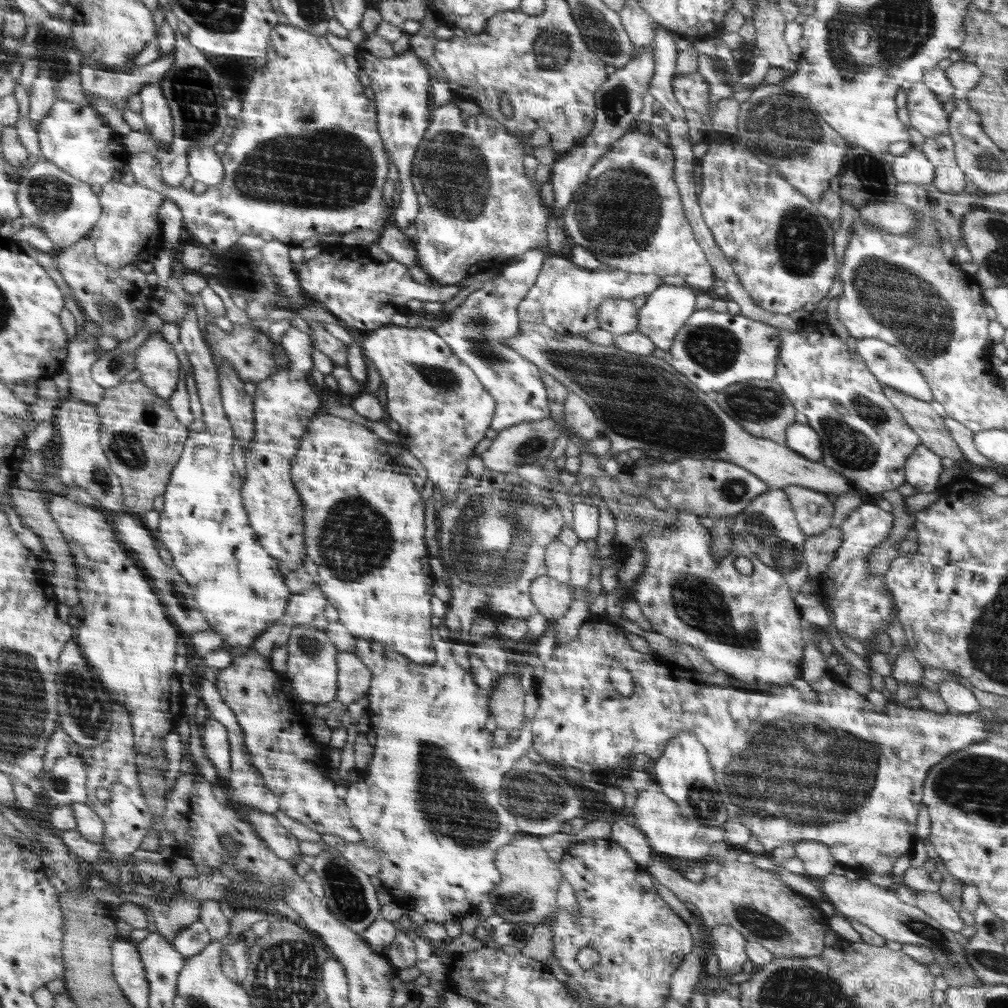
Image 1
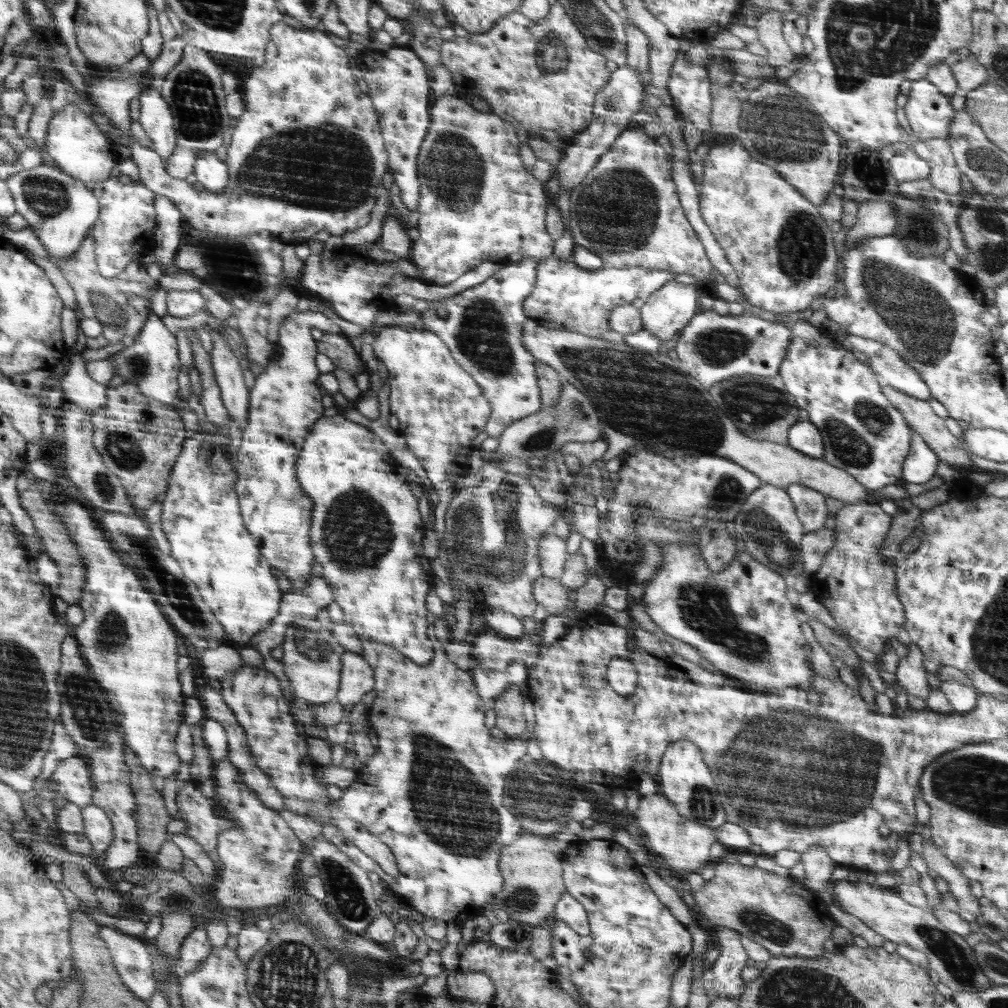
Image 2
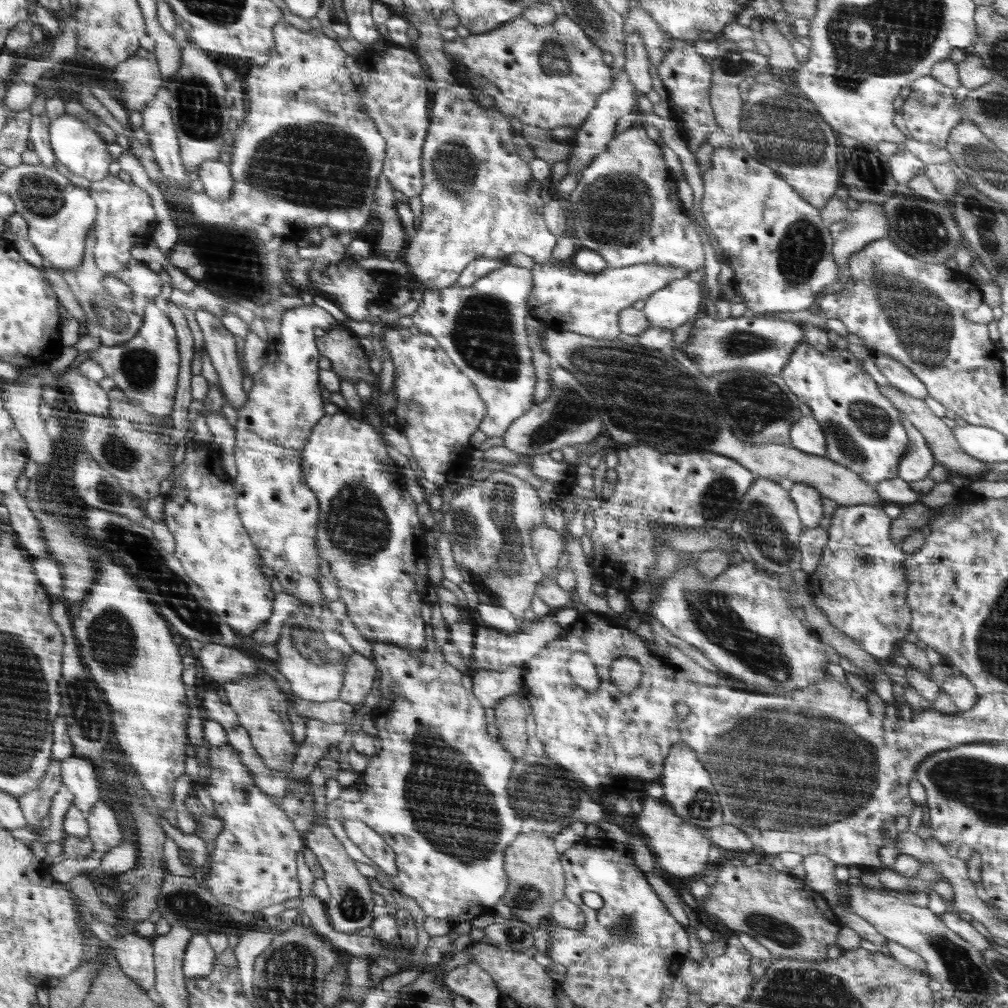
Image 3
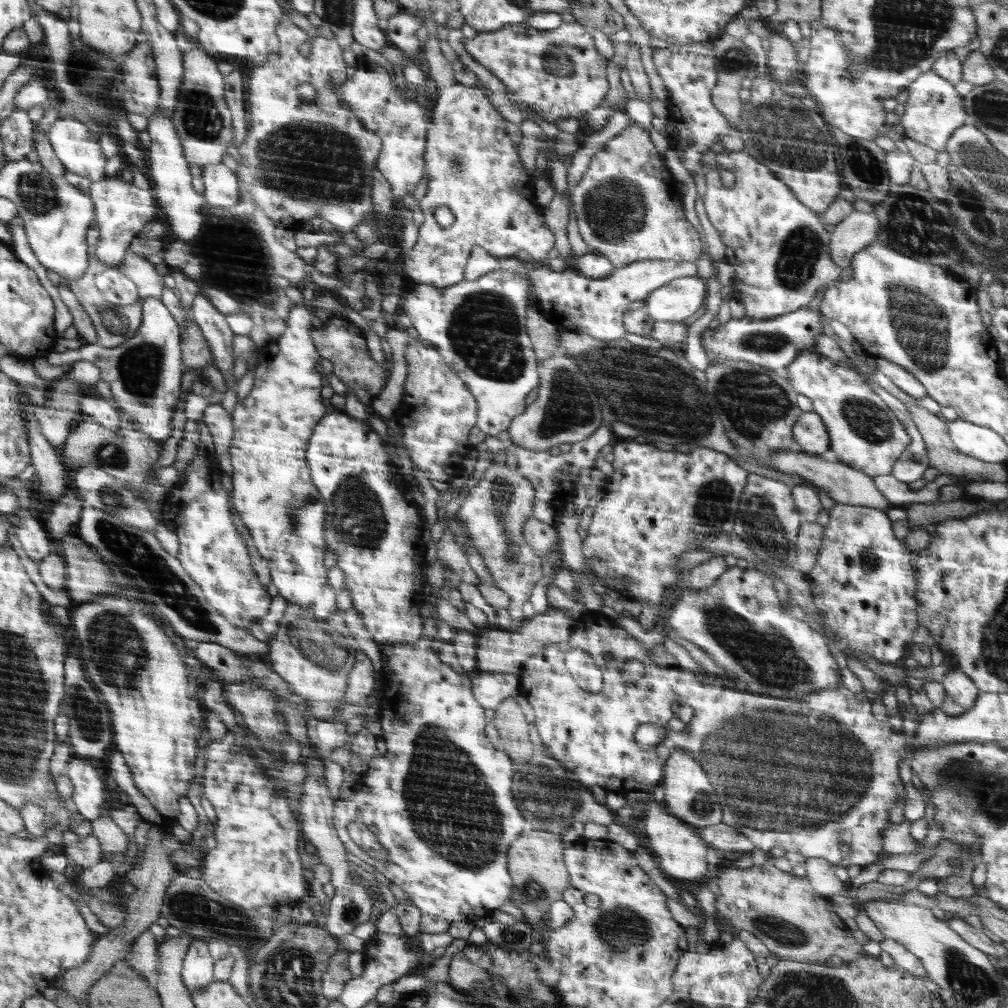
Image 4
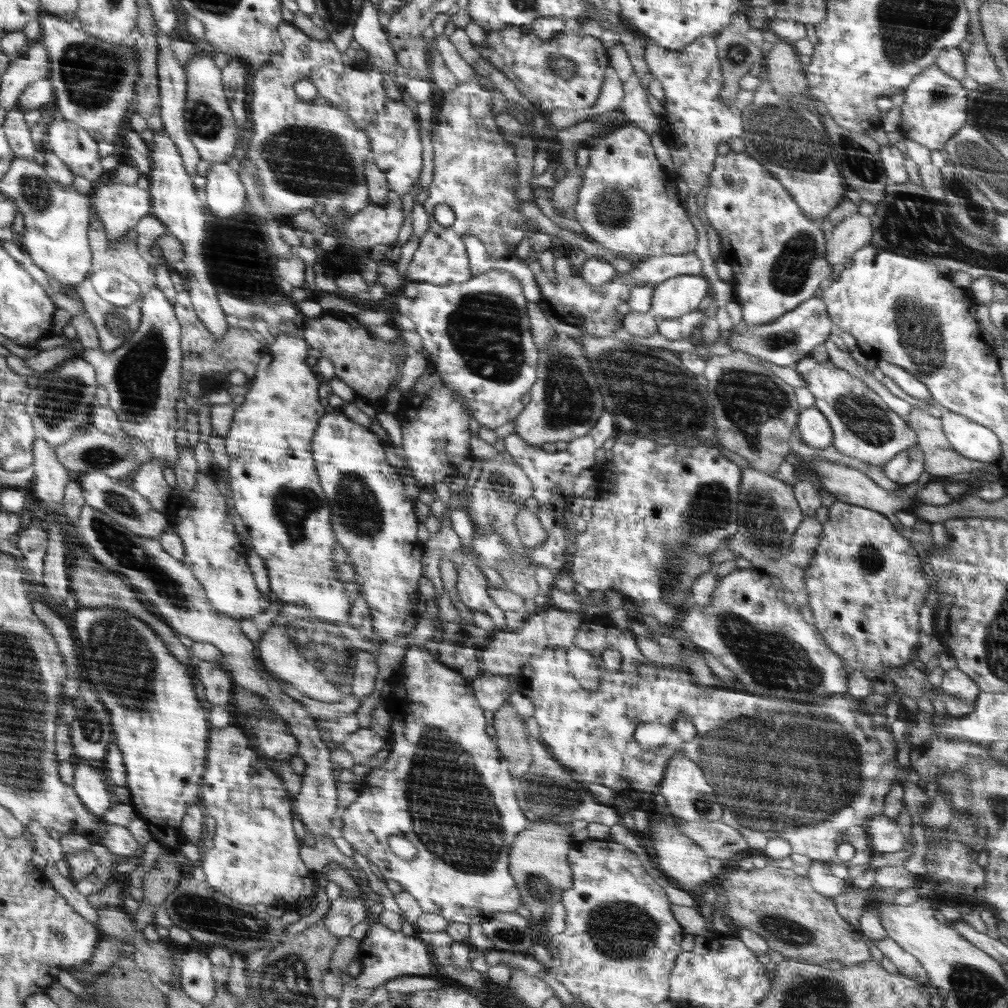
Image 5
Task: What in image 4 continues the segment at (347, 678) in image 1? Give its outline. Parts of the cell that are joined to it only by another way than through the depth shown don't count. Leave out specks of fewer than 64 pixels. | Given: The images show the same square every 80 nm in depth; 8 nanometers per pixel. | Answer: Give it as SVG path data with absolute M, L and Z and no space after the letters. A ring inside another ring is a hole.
M355 651L352 672L349 672L348 688L343 700L350 704L363 705L366 696L374 690L374 667L369 655Z

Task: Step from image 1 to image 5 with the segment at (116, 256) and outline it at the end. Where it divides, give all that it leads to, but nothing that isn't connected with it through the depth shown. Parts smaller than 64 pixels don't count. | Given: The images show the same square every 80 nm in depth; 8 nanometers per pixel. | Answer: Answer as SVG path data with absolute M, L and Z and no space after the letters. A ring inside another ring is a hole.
M102 183L92 191L94 206L97 209L99 221L103 224L104 232L109 242L115 242L117 238L126 236L130 228L135 226L145 216L150 216L153 212L153 195L150 189L142 190L136 185L125 185L118 183Z

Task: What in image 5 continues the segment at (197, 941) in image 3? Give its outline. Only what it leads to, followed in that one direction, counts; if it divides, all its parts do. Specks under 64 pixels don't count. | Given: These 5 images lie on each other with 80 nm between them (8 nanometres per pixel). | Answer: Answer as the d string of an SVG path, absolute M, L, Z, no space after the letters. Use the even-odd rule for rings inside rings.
M185 950L180 957L179 979L182 990L196 1002L208 1004L215 995L214 965L206 953L200 950Z

